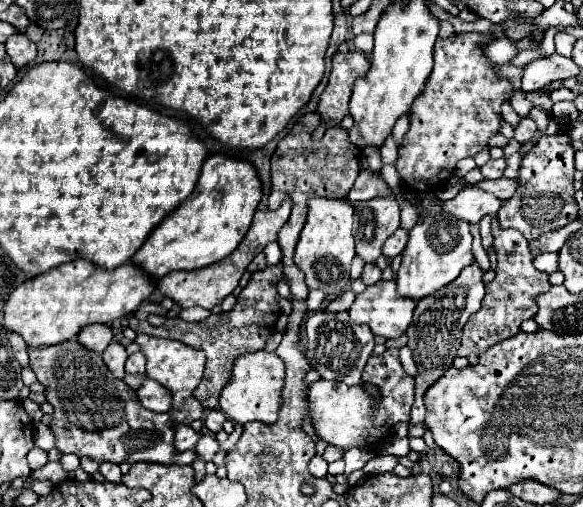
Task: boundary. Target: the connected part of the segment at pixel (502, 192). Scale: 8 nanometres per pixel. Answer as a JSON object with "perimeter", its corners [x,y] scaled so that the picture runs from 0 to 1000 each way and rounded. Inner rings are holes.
{"perimeter":[[[852,351],[852,355],[825,355],[818,363],[811,363],[811,371],[818,375],[832,375],[832,379],[842,379],[849,383],[856,394],[870,394],[880,387],[880,375],[887,371],[887,359],[883,355],[873,355],[873,351]]]}

